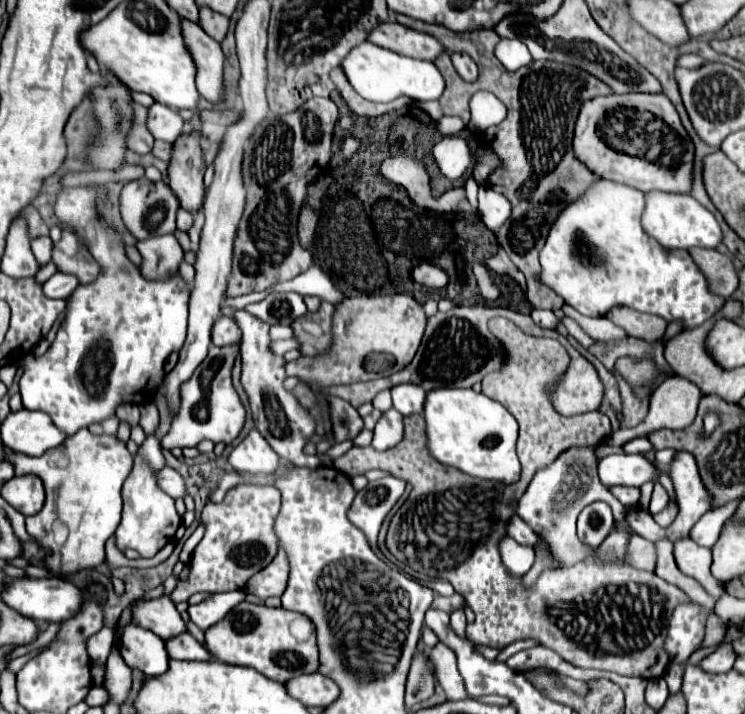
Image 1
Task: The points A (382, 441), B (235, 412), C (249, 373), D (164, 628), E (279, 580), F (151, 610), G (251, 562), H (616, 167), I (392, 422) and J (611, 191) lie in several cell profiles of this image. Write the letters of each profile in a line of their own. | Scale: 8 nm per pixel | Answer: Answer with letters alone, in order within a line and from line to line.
A I
B
C
D F
E
G
H
J

